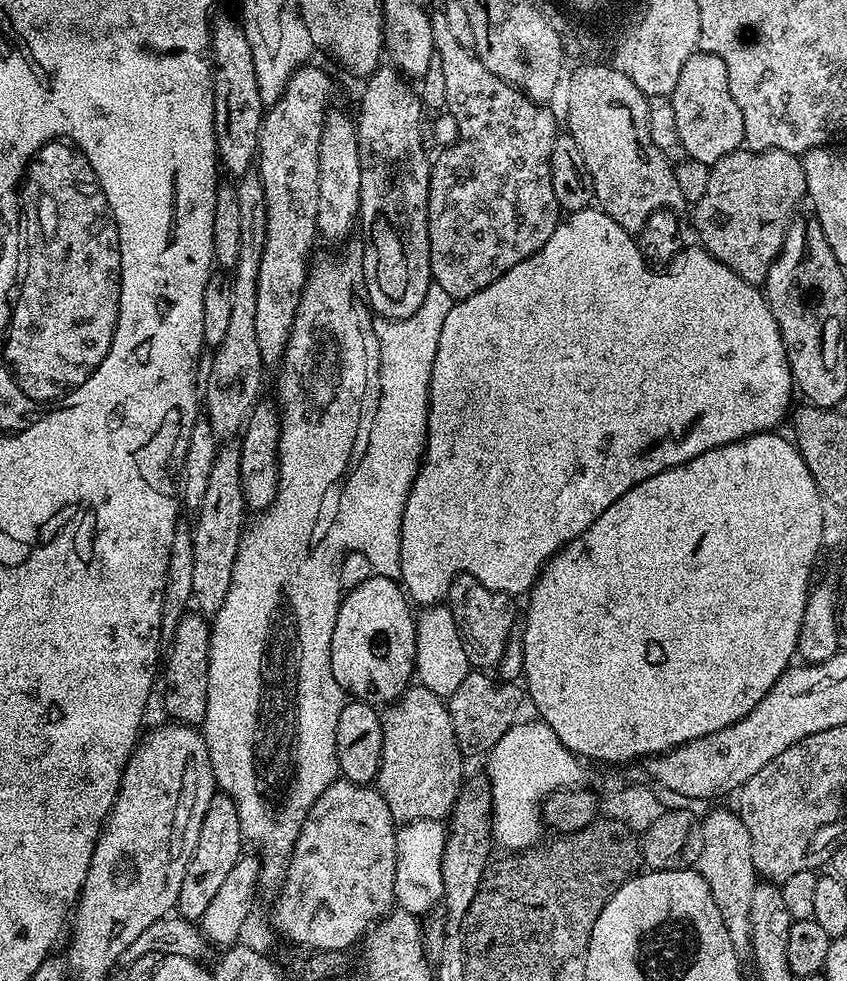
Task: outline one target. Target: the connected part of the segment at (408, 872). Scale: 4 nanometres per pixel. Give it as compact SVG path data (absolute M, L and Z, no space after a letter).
M438 820L400 824L396 829L395 894L397 905L415 916L432 909L443 899L441 862L444 860L446 828Z

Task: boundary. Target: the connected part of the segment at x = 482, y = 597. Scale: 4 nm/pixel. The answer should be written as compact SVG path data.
M468 573L456 576L452 580L447 599L460 636L464 639L469 665L478 670L490 670L497 667L513 635L511 632L514 624L516 622L517 625L518 622L517 601L505 592L489 590Z

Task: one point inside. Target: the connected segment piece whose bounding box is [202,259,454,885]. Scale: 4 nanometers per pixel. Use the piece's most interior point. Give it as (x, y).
(353, 389)

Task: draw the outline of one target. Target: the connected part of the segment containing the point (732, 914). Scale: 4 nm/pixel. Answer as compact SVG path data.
M720 808L702 820L702 854L698 865L700 877L710 886L710 894L714 894L714 902L718 906L718 914L722 914L722 922L726 922L726 934L730 934L730 942L736 955L744 958L751 953L752 935L750 934L750 898L754 895L754 886L758 883L756 867L750 854L750 834L748 827L740 821L735 811L727 812Z

